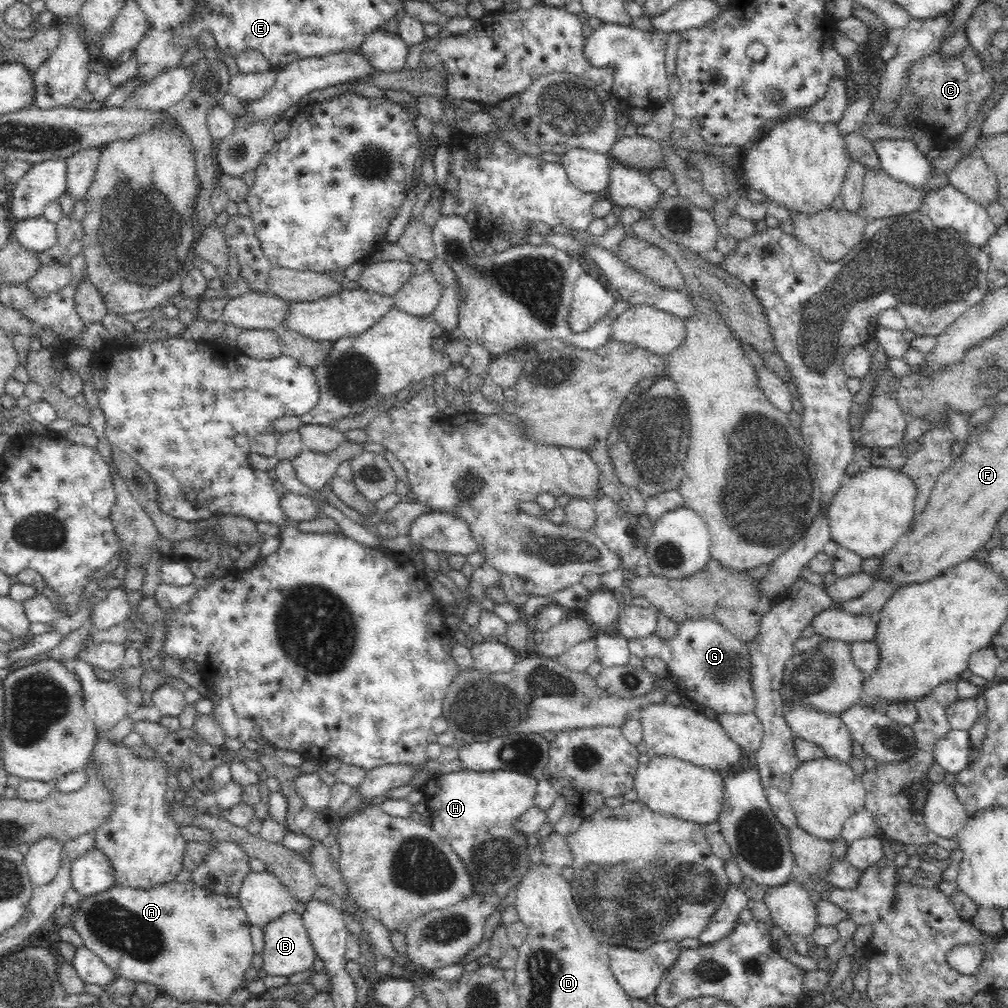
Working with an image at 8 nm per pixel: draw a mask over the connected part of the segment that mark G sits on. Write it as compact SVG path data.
M696 616L692 620L684 620L678 624L678 632L674 638L658 638L657 636L646 636L646 638L635 638L628 641L629 652L638 658L660 657L666 662L668 674L680 677L680 695L697 702L700 710L709 714L748 714L754 713L755 698L750 676L750 655L746 641L736 638L721 624Z

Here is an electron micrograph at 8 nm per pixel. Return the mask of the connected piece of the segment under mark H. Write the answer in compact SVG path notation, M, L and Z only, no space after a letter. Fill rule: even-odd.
M464 768L458 772L444 774L437 772L433 778L424 782L420 790L427 804L431 828L442 838L454 853L460 857L473 883L474 893L496 893L504 898L514 892L520 884L522 875L535 861L535 847L526 844L526 837L514 829L514 820L522 817L534 804L538 779L512 770L474 771Z

